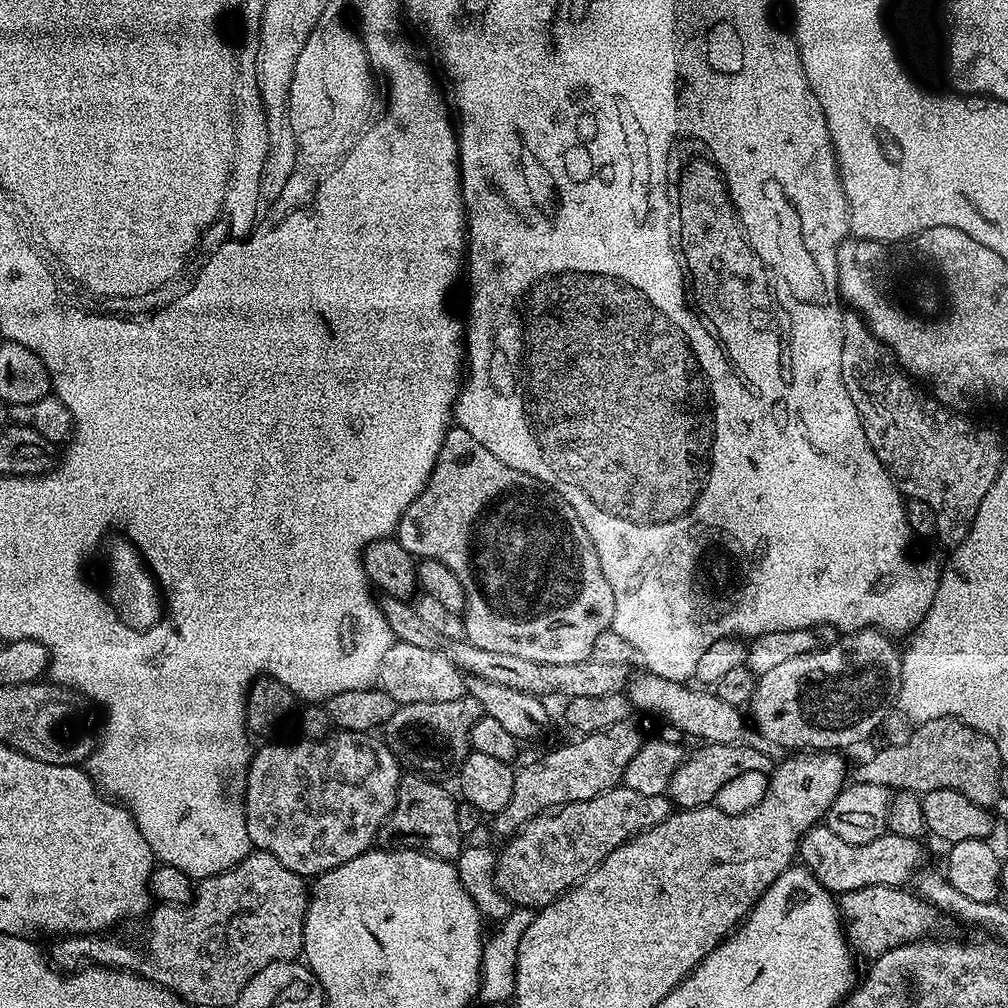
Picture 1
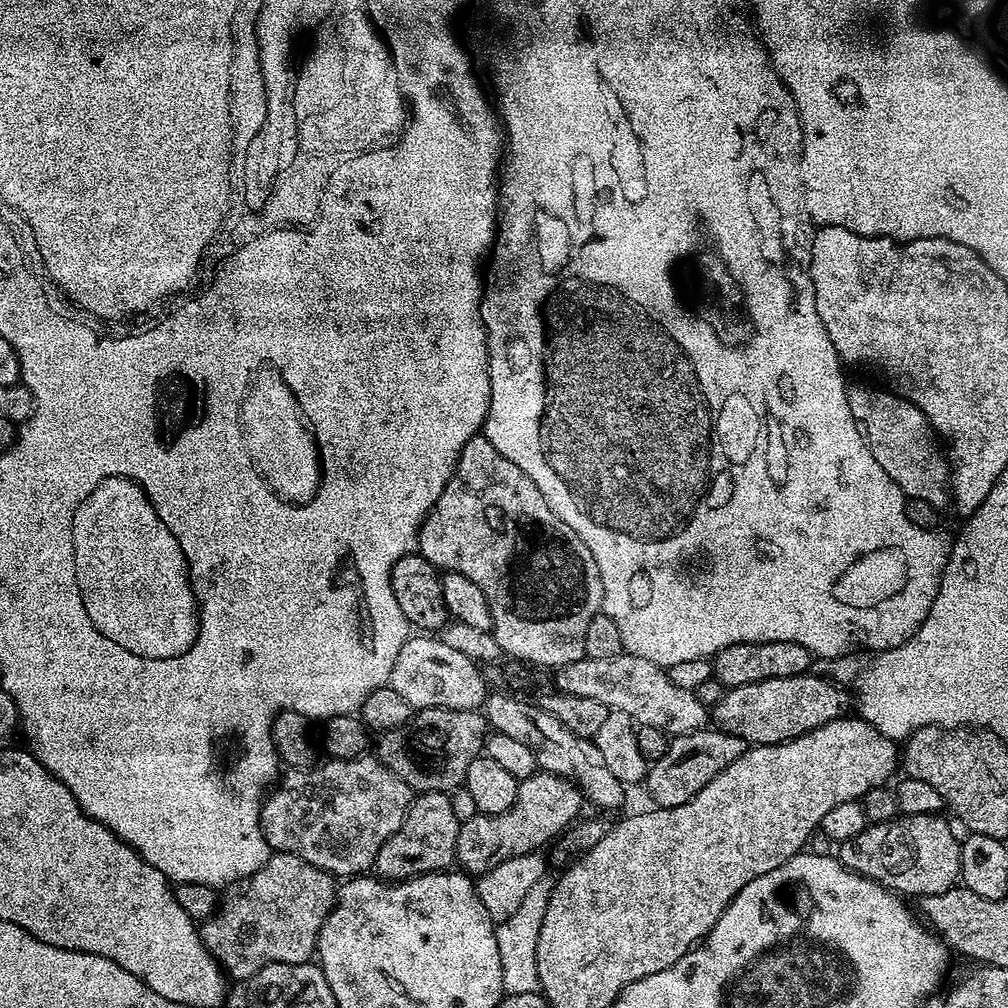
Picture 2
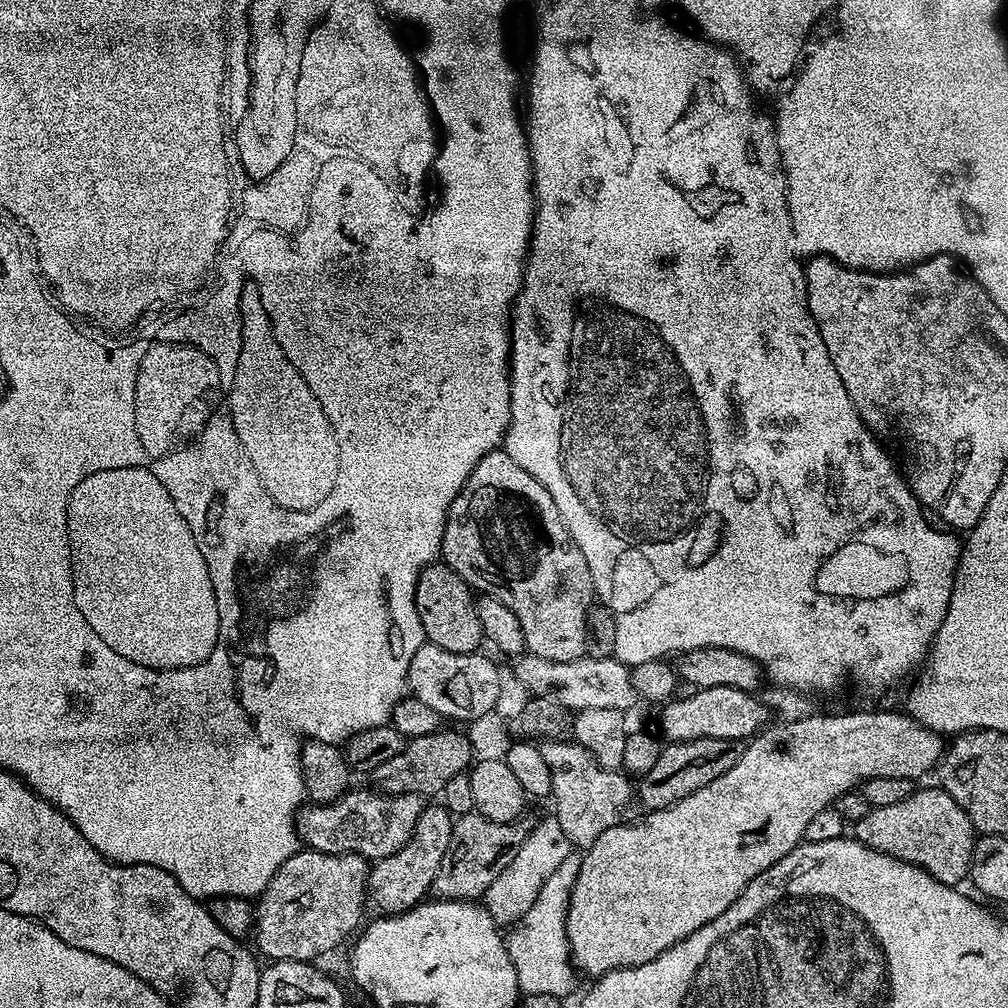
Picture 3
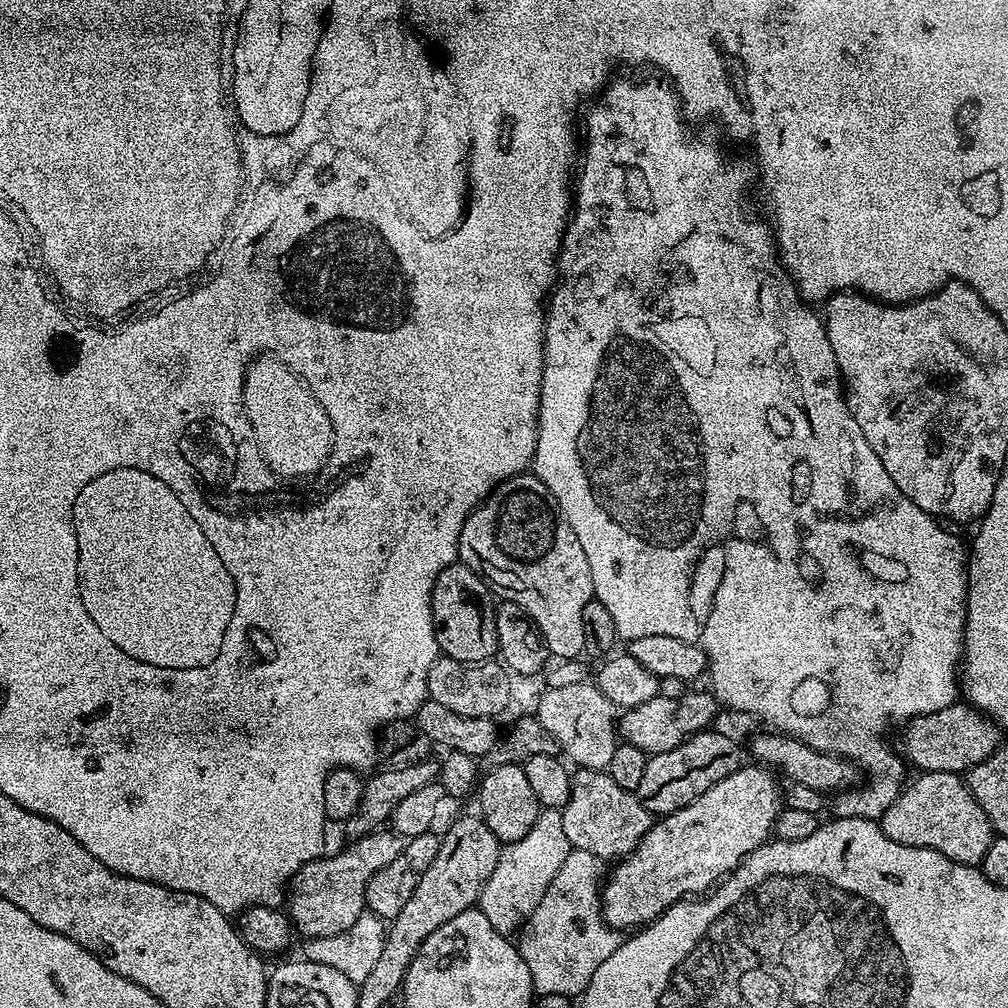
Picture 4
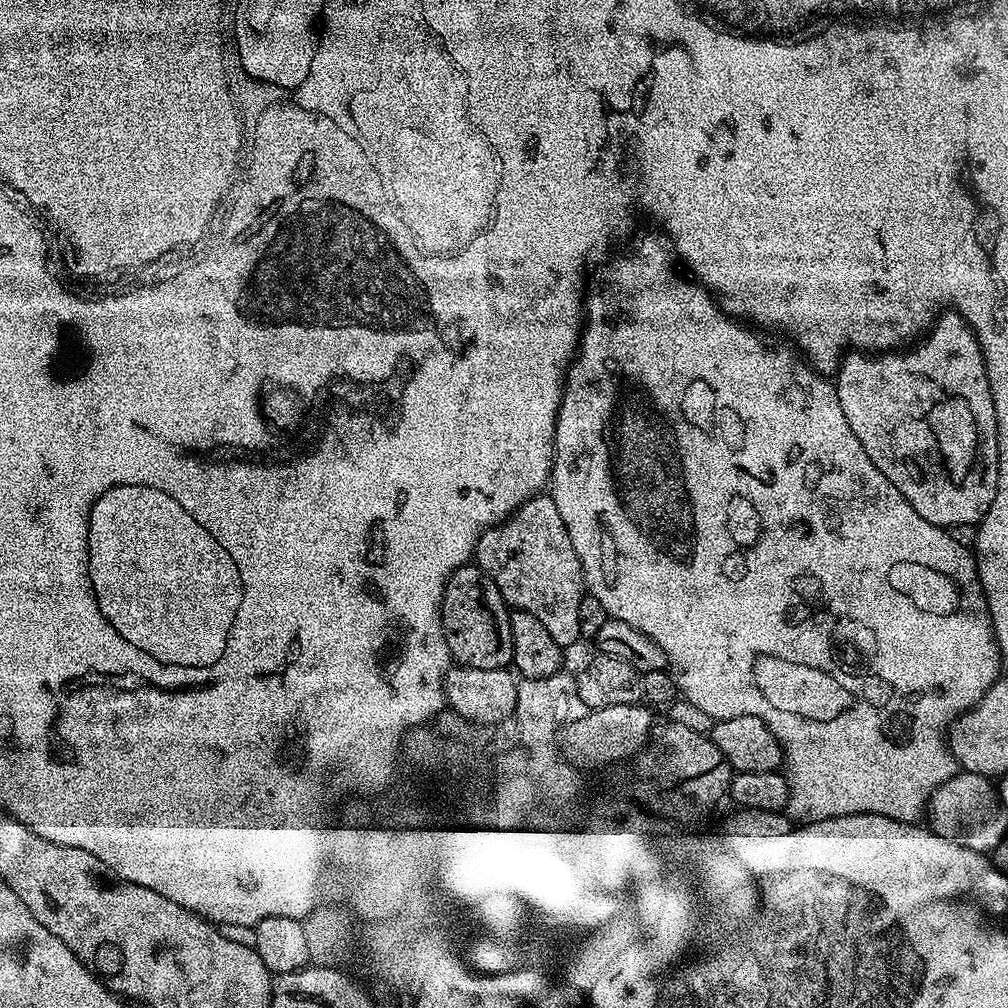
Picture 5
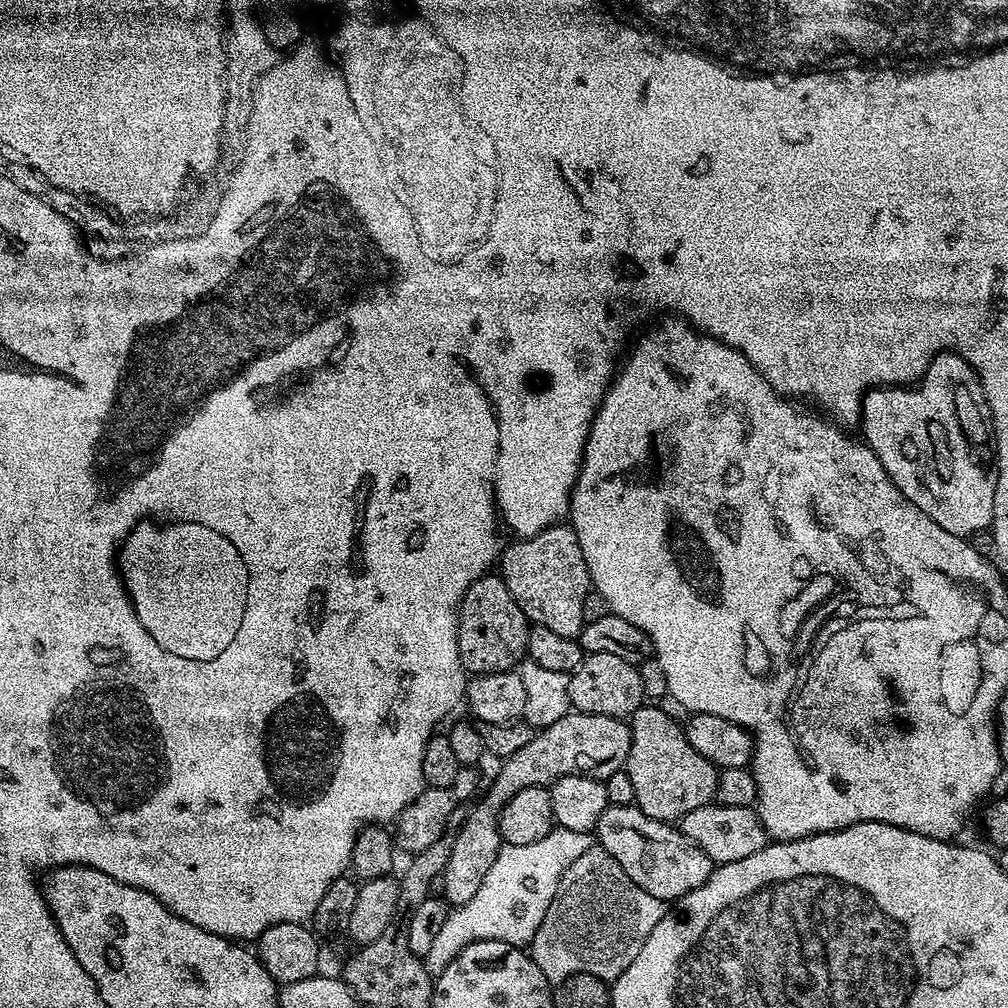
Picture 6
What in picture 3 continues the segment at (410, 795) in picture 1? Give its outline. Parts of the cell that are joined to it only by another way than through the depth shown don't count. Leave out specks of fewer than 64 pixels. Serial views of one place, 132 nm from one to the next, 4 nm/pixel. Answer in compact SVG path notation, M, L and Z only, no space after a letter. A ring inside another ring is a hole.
M432 803L425 807L423 814L418 818L418 826L414 826L410 842L406 842L402 850L375 861L368 869L366 896L371 903L373 900L381 908L381 913L395 914L410 910L431 893L434 878L438 878L438 866L442 866L442 858L446 858L446 846L450 846L454 817L443 803Z

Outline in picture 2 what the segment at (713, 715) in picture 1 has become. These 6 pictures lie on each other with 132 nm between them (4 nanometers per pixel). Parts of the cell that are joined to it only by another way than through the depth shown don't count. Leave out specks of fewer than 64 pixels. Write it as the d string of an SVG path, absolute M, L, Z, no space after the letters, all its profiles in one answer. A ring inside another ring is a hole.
M627 654L618 658L585 658L555 669L554 676L559 691L578 694L581 698L595 698L611 711L630 714L637 725L665 728L672 738L701 731L706 724L706 707L698 702L694 692L674 686L667 671L646 658Z

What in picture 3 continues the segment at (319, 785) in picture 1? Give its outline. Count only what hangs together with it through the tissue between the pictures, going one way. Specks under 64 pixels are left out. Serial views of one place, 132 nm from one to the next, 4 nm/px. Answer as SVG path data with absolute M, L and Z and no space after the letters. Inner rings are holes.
M353 787L329 804L313 804L301 807L296 826L300 839L311 851L330 854L358 854L369 862L375 862L402 850L418 826L418 818L426 807L425 797L418 794L387 795L379 790L367 792Z

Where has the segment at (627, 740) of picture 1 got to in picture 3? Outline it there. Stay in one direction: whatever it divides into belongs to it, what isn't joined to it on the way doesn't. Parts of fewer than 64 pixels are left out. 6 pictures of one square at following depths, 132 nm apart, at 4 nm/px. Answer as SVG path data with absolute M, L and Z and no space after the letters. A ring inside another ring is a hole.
M473 810L464 816L457 816L452 821L450 846L446 846L446 858L442 858L442 866L438 866L438 878L434 878L431 895L442 900L479 901L490 890L494 878L518 854L518 846L526 842L530 831L527 819L521 818L512 823L490 822L490 818Z

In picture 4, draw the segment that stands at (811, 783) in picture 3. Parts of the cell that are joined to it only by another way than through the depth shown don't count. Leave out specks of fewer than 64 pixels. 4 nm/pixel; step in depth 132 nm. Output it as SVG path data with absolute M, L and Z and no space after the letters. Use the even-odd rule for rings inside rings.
M957 702L925 716L916 716L903 728L903 759L909 765L917 764L920 772L967 773L968 769L994 754L1002 744L1000 725L967 702ZM742 766L734 774L722 778L710 790L703 792L694 802L659 817L652 828L637 844L637 848L621 859L617 868L607 873L602 884L602 907L604 920L617 930L636 930L657 920L665 908L677 904L679 900L707 894L724 877L737 868L754 850L769 843L773 835L776 819L782 811L782 788L776 785L777 777L763 766Z

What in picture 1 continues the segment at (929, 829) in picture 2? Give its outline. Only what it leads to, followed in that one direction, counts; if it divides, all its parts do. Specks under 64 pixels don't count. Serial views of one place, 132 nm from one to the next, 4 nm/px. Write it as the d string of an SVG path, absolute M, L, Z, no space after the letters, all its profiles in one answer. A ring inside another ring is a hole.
M817 826L811 828L800 840L798 860L833 894L853 892L879 884L898 888L907 885L907 880L915 881L918 873L925 867L922 845L920 840L891 834L874 838L874 842L851 844L842 842L842 838L838 838L838 834L834 834L834 830L827 826Z

